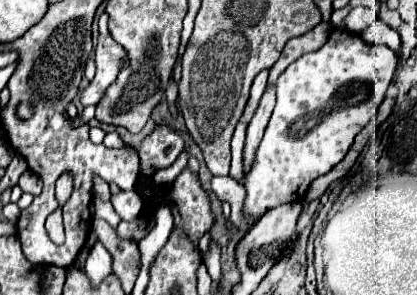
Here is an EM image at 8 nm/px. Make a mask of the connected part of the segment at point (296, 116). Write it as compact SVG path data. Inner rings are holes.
M332 30L332 34L328 36L328 40L326 40L326 44L324 44L322 48L318 48L318 50L314 50L314 52L310 52L310 54L304 54L304 56L300 56L296 62L292 62L292 64L280 74L280 78L278 78L278 82L276 82L276 106L274 106L272 118L270 118L270 122L268 122L268 126L266 126L264 138L262 138L262 142L260 142L260 148L258 148L258 154L256 154L256 162L254 162L254 170L250 170L250 174L246 176L246 182L244 182L246 192L248 192L246 202L244 202L244 210L246 210L248 214L252 214L252 216L262 216L264 212L268 212L270 208L276 208L276 206L280 206L280 204L288 204L288 202L296 202L296 200L302 202L304 196L306 196L306 192L308 192L308 188L310 188L310 184L312 184L312 180L316 180L318 176L326 174L334 164L338 164L338 162L346 156L348 148L352 146L354 136L372 120L372 116L376 114L378 106L380 106L382 100L384 100L384 94L386 94L388 84L390 84L392 78L394 78L396 66L398 66L398 54L396 54L394 50L390 50L388 46L374 46L374 44L368 44L368 42L364 42L358 34L348 32L348 30Z

